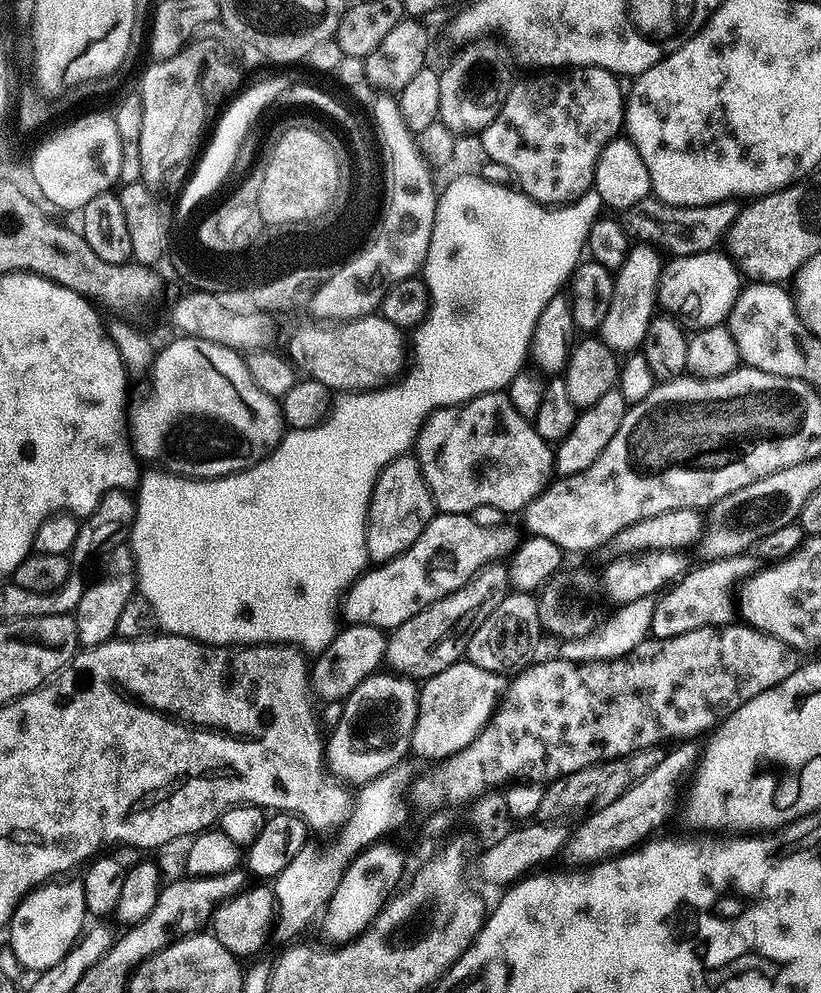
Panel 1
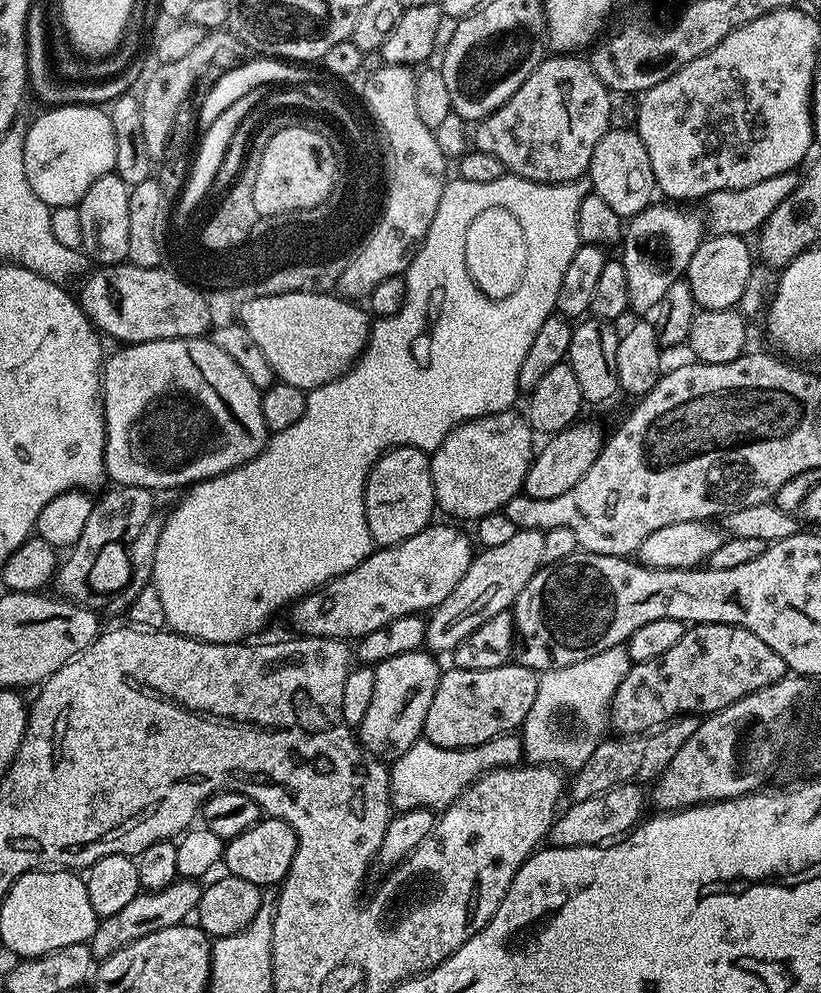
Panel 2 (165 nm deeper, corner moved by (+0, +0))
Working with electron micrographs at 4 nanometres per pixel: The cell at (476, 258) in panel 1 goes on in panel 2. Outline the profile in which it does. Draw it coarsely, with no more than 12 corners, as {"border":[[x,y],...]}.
{"border":[[587,175],[445,183],[404,304],[151,583],[252,635],[374,551],[364,484],[507,411]]}

